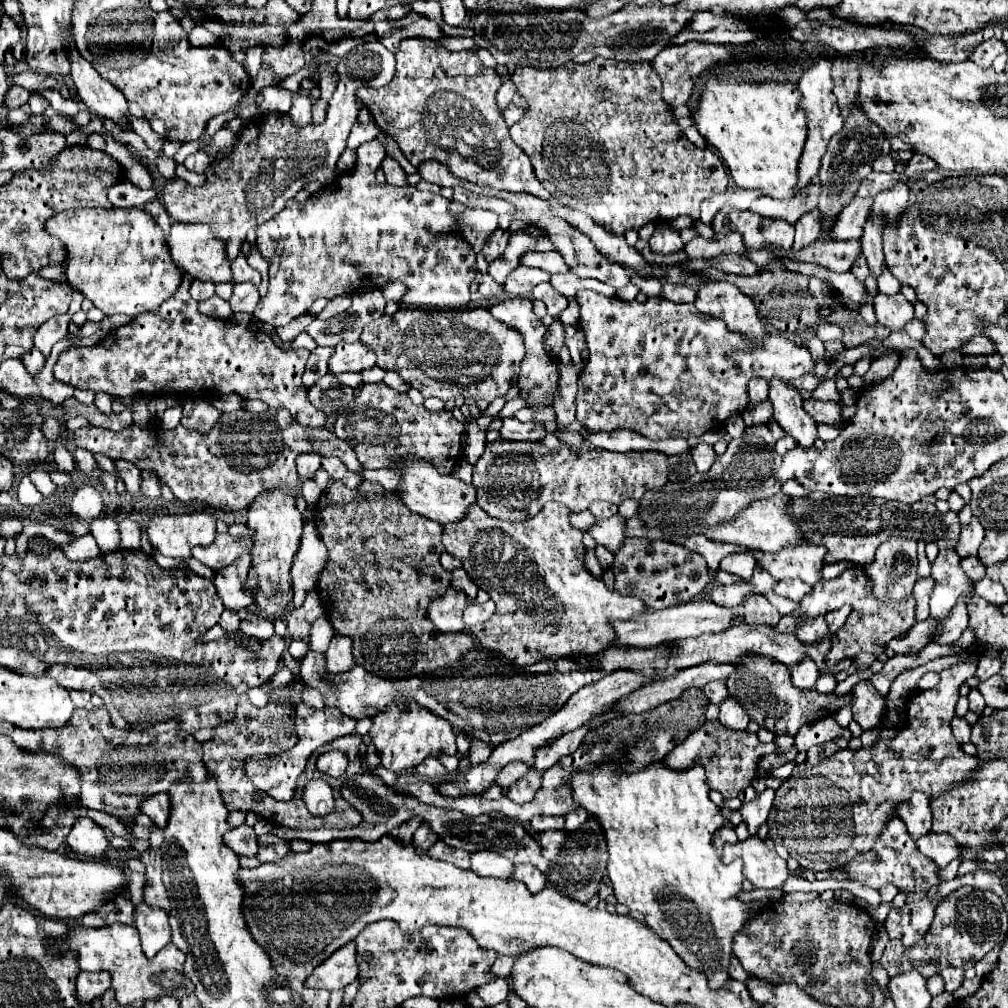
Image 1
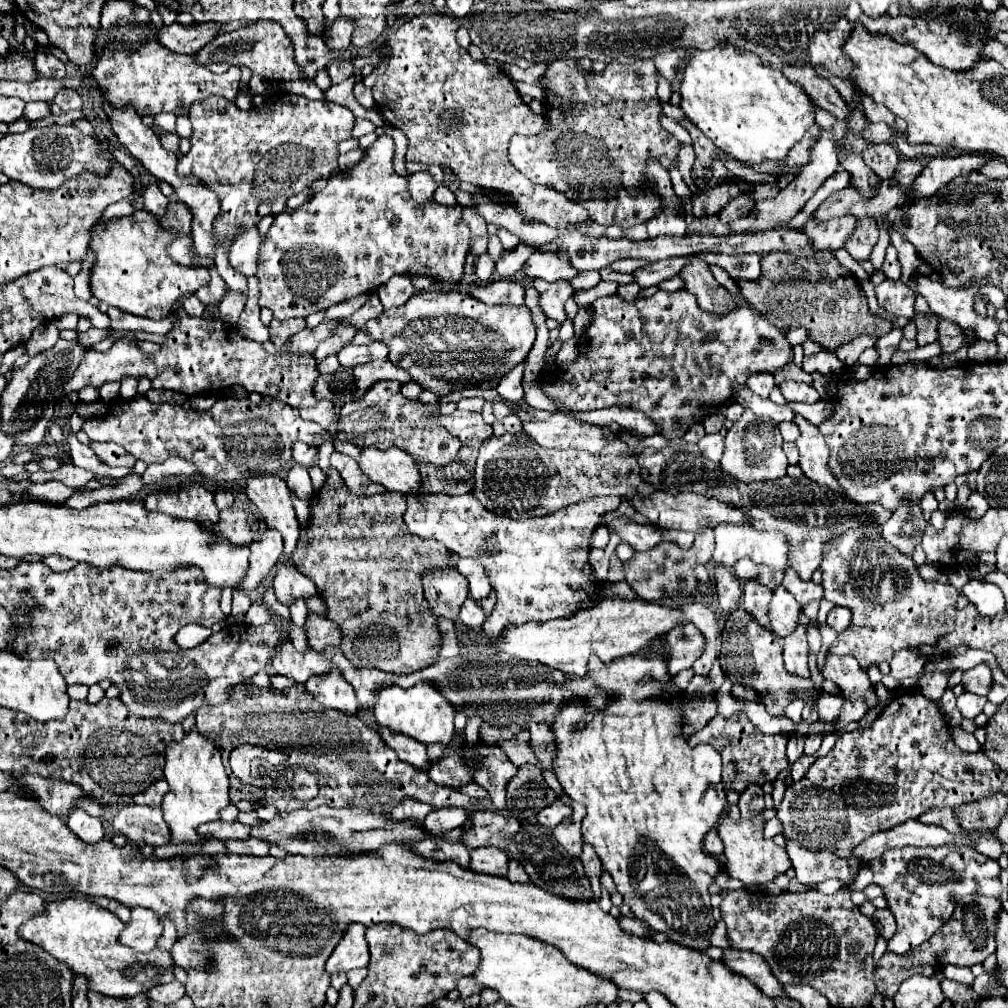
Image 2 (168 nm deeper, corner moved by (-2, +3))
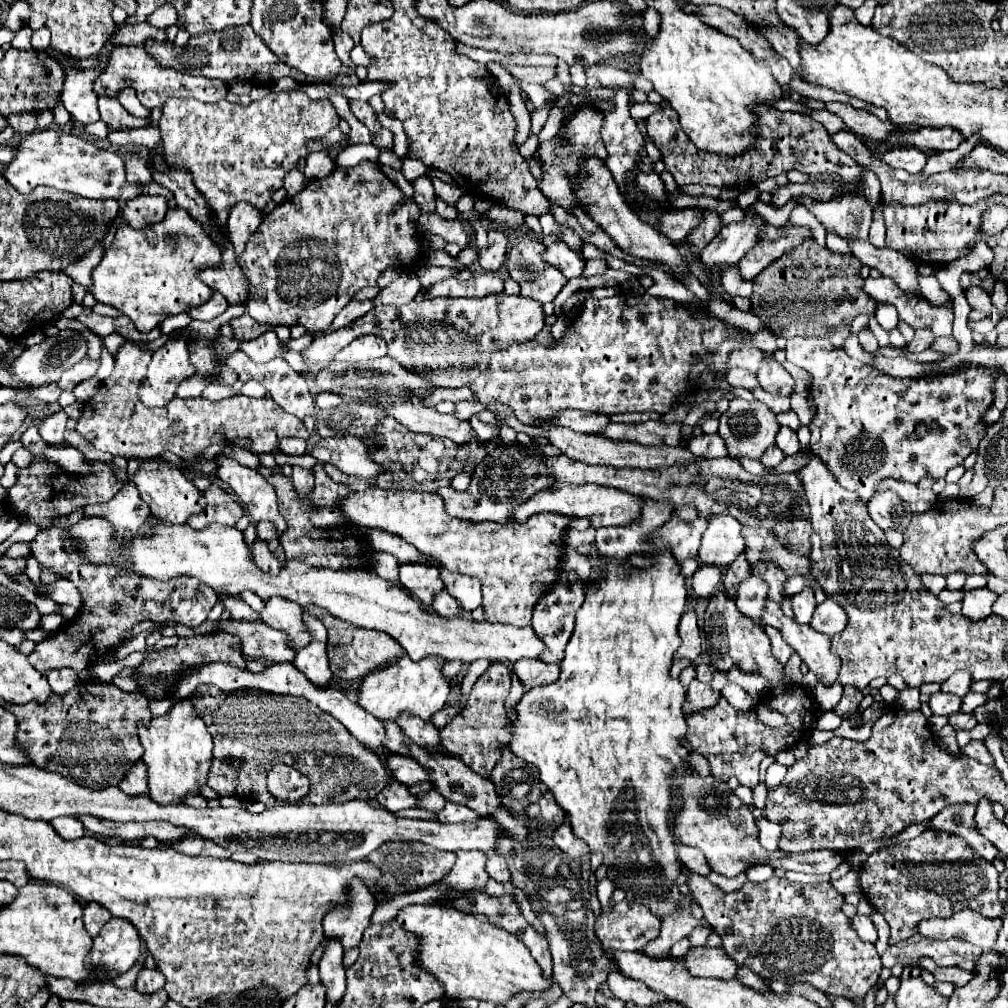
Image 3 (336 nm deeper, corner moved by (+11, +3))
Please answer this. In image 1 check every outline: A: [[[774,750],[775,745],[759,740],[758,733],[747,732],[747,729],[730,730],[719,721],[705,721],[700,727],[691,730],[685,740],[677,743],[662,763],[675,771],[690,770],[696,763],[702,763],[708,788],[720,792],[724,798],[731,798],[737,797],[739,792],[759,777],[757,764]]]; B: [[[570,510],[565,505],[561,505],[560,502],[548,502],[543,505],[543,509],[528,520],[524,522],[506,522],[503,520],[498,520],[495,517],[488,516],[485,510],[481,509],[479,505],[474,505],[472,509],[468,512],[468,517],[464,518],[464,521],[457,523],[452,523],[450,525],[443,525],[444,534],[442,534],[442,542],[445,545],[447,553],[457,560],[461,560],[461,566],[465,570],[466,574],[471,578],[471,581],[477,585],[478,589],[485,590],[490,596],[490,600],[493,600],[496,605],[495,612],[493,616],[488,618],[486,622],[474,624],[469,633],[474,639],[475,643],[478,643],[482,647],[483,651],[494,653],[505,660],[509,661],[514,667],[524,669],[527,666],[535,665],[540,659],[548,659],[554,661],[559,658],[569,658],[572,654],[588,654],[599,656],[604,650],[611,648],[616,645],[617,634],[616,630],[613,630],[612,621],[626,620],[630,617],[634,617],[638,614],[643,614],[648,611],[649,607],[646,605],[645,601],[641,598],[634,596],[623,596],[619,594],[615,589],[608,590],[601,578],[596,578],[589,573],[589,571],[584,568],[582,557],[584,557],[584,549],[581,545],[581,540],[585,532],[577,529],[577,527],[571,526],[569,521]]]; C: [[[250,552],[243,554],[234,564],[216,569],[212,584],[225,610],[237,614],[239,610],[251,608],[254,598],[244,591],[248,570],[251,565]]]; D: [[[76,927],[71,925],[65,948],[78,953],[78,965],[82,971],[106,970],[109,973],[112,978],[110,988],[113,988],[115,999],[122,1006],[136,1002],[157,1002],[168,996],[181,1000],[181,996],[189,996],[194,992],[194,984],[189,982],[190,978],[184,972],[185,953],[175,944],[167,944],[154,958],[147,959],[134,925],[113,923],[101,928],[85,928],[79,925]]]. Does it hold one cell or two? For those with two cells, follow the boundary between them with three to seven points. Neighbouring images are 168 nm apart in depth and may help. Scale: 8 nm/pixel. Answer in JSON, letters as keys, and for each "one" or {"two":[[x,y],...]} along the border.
{"A":"one","B":"one","C":"one","D":"one"}

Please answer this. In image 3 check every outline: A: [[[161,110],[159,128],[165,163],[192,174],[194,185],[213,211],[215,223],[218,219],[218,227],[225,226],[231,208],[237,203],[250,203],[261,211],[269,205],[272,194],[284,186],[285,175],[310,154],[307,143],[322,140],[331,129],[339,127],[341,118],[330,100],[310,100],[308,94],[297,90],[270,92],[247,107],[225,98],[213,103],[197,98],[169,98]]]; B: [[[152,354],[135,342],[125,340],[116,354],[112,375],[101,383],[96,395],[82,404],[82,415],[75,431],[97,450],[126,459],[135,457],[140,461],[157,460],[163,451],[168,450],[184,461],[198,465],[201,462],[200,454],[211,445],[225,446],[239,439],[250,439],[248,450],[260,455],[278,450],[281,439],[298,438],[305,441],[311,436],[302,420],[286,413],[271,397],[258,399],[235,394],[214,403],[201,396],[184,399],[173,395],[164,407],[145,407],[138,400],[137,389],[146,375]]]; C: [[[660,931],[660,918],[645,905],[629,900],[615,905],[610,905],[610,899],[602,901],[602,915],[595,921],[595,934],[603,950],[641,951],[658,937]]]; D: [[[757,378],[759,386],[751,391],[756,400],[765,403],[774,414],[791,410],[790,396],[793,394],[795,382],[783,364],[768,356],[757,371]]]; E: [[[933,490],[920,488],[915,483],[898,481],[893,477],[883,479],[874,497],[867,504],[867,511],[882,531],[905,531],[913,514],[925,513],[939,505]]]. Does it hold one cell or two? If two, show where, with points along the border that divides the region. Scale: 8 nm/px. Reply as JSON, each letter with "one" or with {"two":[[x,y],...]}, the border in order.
{"A":"one","B":"one","C":"one","D":{"two":[[759,386],[772,394],[789,396]]},"E":{"two":[[877,492],[886,489],[894,490],[913,513]]}}

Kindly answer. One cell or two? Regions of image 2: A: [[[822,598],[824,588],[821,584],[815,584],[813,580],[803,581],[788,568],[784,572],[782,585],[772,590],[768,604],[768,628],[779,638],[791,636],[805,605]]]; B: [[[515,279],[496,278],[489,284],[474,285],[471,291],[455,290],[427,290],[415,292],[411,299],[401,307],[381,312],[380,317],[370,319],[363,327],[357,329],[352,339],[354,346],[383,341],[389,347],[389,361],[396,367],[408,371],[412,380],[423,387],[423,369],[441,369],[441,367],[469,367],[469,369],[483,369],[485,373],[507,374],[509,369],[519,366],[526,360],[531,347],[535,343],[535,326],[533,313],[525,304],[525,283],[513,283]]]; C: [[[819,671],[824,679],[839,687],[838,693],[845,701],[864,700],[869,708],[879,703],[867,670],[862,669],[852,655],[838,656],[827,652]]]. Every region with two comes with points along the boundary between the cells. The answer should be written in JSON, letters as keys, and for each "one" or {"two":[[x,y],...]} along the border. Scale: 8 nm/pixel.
{"A":{"two":[[782,583],[782,586],[802,608]]},"B":{"two":[[471,291],[476,298],[487,304],[523,304]]},"C":"one"}

